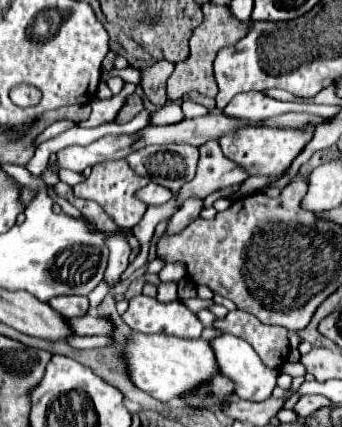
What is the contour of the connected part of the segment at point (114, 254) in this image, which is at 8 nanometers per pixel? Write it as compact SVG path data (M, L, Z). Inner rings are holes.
M107 234L107 240L109 240L109 266L105 272L105 282L109 284L109 288L113 288L119 284L121 274L129 266L131 246L127 244L123 234Z

